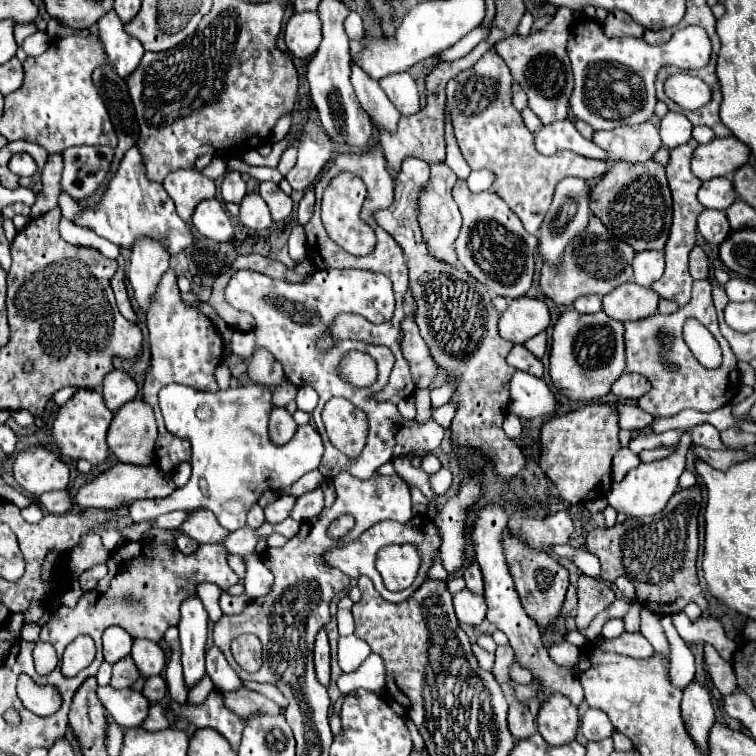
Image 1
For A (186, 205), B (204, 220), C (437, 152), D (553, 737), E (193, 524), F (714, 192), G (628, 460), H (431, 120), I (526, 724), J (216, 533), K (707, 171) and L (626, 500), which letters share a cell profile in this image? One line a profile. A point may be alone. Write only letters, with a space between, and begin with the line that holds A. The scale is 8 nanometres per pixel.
A
B
C H
D
E J
F
G
I
K
L

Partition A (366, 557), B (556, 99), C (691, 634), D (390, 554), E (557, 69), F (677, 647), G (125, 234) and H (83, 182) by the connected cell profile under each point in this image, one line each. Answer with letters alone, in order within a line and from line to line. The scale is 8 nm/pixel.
A
B E
C
D
F
G
H

